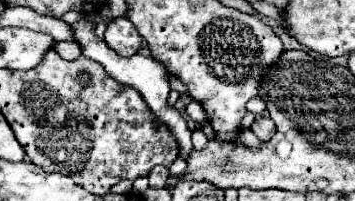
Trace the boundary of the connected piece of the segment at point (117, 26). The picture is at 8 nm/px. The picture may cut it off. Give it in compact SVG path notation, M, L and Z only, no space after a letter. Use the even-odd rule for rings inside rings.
M117 18L109 22L105 30L105 42L109 44L109 48L125 58L137 54L141 48L141 36L127 18Z

